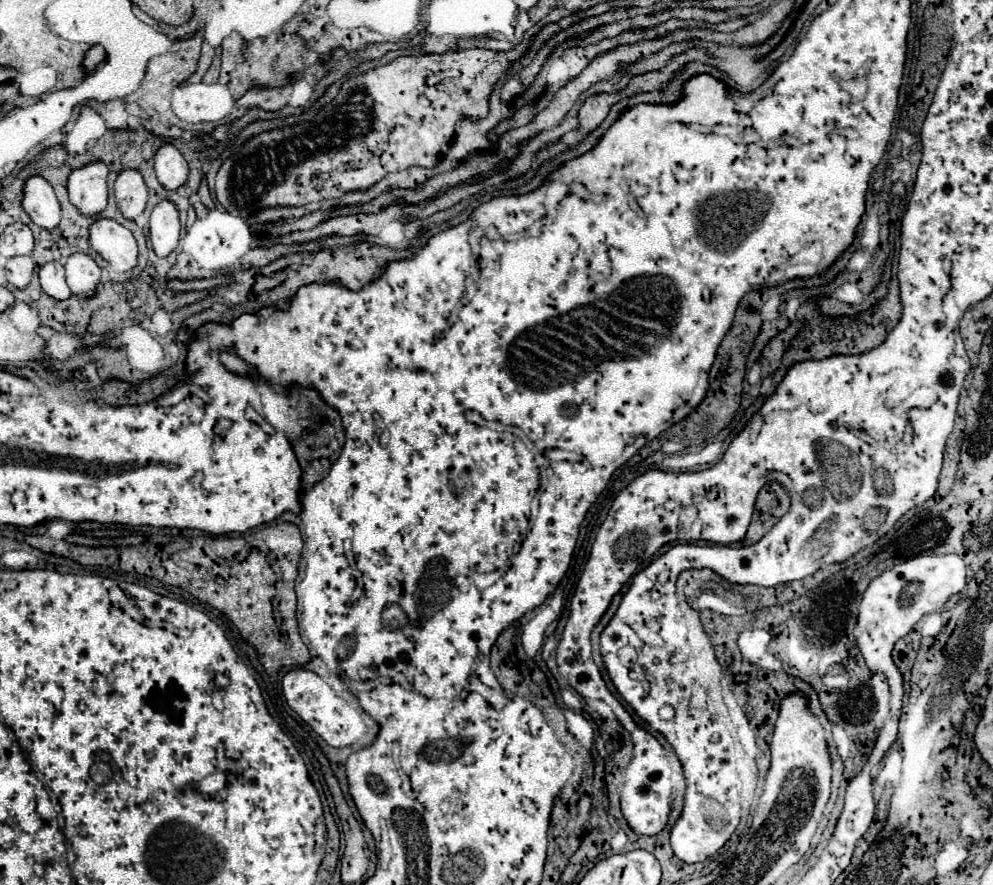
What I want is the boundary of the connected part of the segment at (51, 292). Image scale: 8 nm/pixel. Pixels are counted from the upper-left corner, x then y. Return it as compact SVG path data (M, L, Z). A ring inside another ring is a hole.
M47 262L45 266L41 266L39 280L41 280L41 288L47 296L51 296L55 300L71 298L71 290L67 288L65 270L63 270L61 262Z

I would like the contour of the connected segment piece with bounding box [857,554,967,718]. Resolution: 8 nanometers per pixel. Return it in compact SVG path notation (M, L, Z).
M941 554L941 556L917 556L901 564L895 564L893 568L873 578L867 590L863 592L857 618L859 628L857 646L867 666L887 676L891 690L891 714L893 714L891 718L899 718L903 698L903 678L891 660L895 642L905 634L909 634L909 630L913 630L913 626L921 620L921 616L941 610L951 596L959 594L965 588L965 584L967 584L965 562L957 554Z

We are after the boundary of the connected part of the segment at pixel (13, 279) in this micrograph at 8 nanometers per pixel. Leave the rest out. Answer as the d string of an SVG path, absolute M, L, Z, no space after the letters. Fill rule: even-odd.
M15 256L7 262L7 280L9 284L13 284L15 288L25 288L33 276L35 270L35 262L31 256Z

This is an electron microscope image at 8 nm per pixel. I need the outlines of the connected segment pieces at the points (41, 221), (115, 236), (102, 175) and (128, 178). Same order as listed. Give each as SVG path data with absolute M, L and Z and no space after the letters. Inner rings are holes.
M33 176L27 180L23 208L39 228L55 230L59 226L59 220L61 220L59 200L51 184L41 176Z
M99 218L91 226L93 250L117 272L127 272L137 266L137 242L133 234L109 218Z
M89 164L71 172L67 190L71 204L85 216L99 216L107 208L107 166Z
M121 172L115 180L115 200L121 214L127 220L135 220L143 214L147 204L147 186L139 172Z

